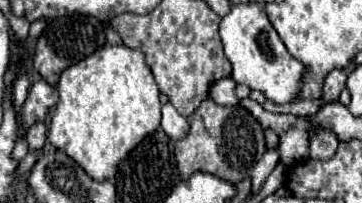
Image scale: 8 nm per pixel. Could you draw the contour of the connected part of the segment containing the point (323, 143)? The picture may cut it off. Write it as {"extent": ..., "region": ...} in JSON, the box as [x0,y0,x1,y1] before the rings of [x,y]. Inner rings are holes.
{"extent":[309,125,339,159],"region":[[[315,125],[309,129],[309,151],[311,159],[329,159],[335,155],[339,139],[333,131],[325,129],[323,125]]]}

